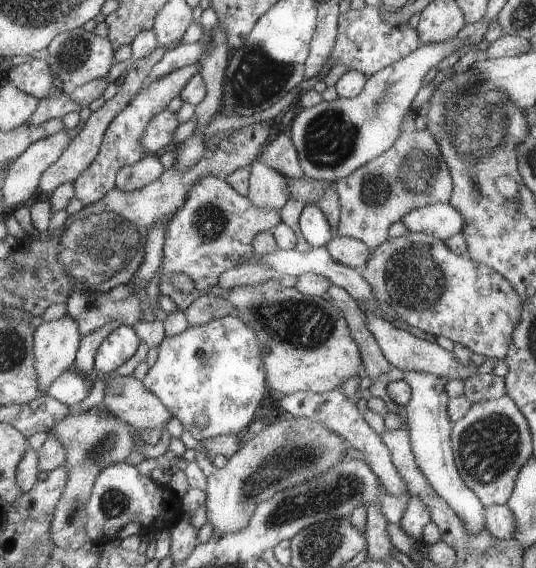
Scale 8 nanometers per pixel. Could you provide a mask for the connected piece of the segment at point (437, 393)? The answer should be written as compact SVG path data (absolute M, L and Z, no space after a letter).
M404 371L403 380L411 388L411 399L404 408L415 462L417 462L419 470L425 474L427 482L433 486L433 490L461 518L463 526L467 526L467 530L471 534L479 534L481 530L486 529L485 518L482 516L485 507L479 500L479 496L471 488L467 488L467 484L463 483L463 478L461 478L461 474L455 466L454 451L450 438L452 423L447 411L450 398L446 392L446 385L450 380L441 378L441 376L414 371Z

